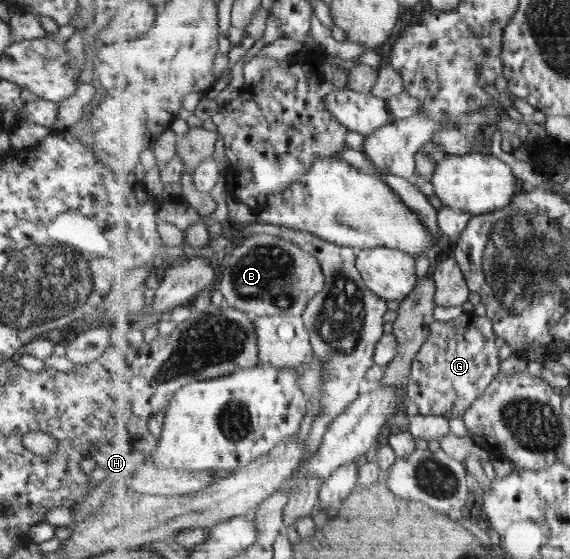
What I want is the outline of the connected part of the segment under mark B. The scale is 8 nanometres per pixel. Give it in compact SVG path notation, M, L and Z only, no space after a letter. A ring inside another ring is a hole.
M269 234L245 236L243 244L227 256L223 268L219 282L219 290L223 297L230 307L237 307L252 316L302 316L308 302L327 284L327 277L317 257L293 241Z

